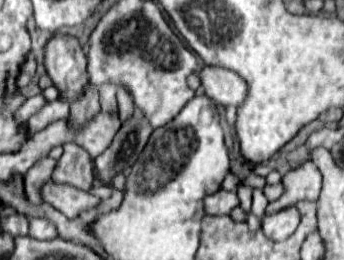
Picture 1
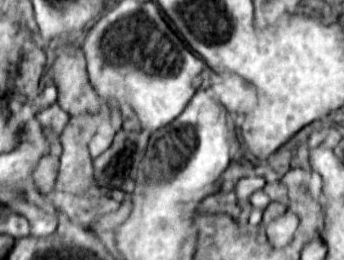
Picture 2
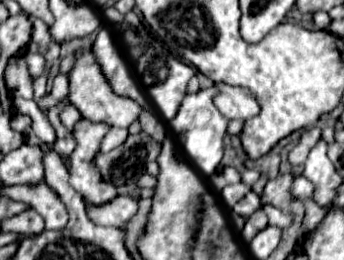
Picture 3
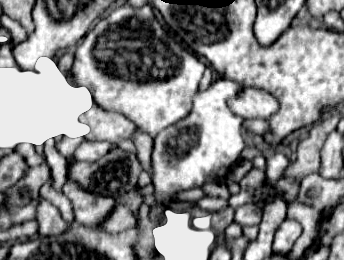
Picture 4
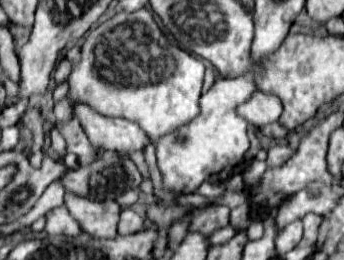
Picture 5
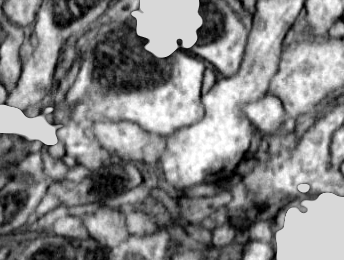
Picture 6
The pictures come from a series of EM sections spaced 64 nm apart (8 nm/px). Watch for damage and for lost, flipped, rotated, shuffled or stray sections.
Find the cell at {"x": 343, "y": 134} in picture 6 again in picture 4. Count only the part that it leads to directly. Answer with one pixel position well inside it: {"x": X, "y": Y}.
{"x": 332, "y": 162}

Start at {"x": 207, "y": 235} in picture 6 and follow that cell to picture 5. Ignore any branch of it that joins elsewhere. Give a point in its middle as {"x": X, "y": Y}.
{"x": 220, "y": 259}

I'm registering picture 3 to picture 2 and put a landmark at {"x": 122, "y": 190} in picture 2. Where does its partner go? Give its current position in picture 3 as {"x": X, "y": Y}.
{"x": 133, "y": 185}

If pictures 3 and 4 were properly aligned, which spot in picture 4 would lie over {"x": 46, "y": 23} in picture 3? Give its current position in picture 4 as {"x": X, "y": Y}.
{"x": 30, "y": 31}

